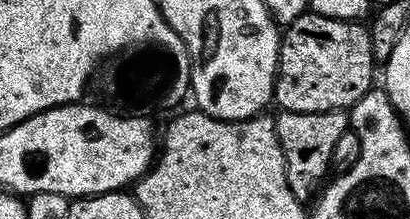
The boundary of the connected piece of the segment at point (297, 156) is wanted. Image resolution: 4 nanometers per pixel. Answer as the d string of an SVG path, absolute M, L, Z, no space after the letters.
M347 110L322 113L280 111L275 116L275 121L278 141L282 145L286 161L286 181L290 185L290 193L294 193L294 197L301 201L315 200L329 178L334 144L338 142L338 137L342 137L342 133L350 129L349 112Z

